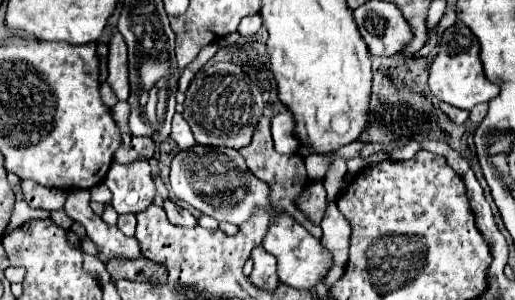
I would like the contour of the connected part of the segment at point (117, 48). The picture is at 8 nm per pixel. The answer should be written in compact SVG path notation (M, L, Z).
M113 34L109 42L109 78L113 92L119 100L129 98L129 70L127 70L127 46L121 34Z

